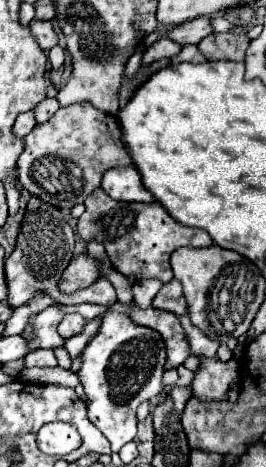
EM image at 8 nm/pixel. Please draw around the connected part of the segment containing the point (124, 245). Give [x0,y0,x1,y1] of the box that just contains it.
[78,188,212,282]

